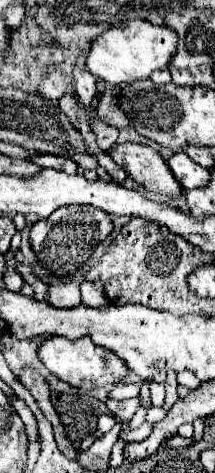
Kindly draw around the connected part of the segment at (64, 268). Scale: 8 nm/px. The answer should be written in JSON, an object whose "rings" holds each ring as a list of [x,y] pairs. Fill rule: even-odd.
{"rings":[[[60,207],[54,211],[52,219],[40,219],[30,229],[30,241],[32,249],[38,255],[38,261],[42,267],[52,271],[56,277],[64,277],[78,267],[86,263],[86,259],[92,255],[94,247],[104,241],[112,233],[114,225],[110,217],[104,211],[98,211],[96,207]]]}

